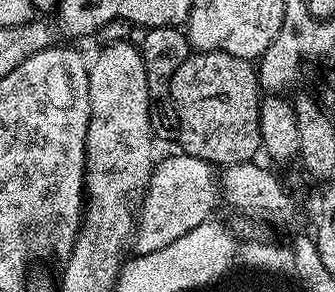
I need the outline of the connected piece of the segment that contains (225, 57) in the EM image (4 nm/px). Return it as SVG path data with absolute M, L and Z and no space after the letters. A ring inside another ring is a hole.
M193 52L174 71L170 105L176 108L179 148L213 167L250 161L261 152L260 103L262 90L258 69L251 60L229 53Z

